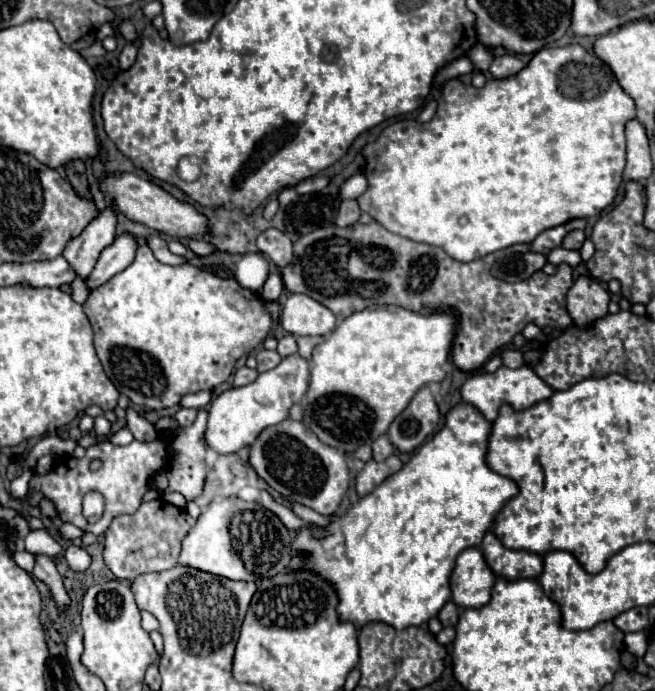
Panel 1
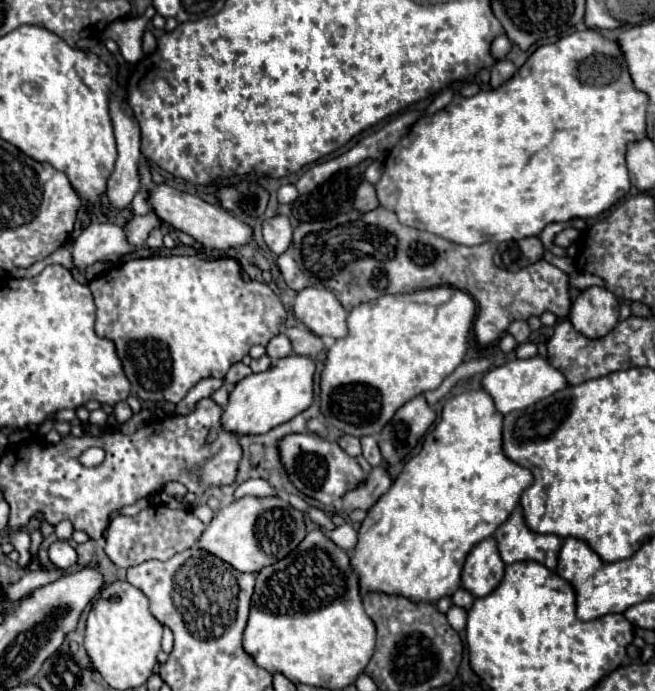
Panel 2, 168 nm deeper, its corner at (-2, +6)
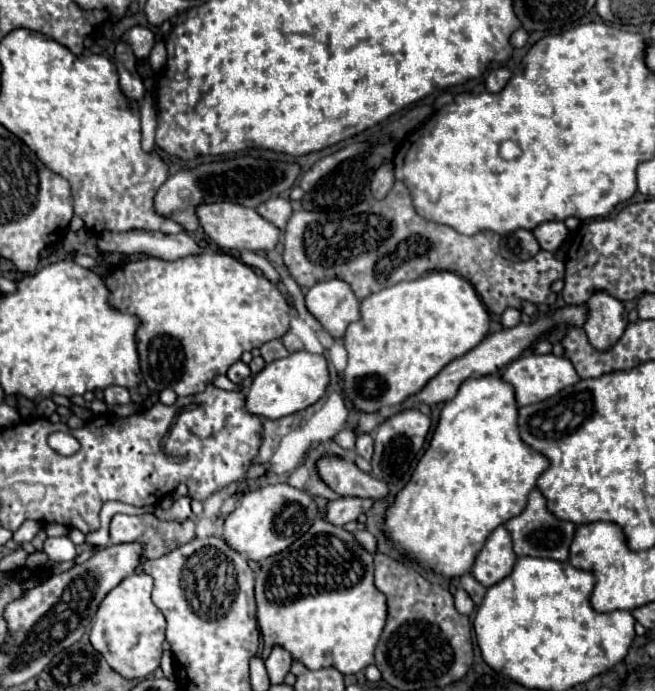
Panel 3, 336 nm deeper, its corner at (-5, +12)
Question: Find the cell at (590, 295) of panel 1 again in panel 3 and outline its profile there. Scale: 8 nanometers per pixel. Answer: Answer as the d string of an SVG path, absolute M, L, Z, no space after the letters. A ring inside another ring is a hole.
M595 292L589 298L587 306L589 306L589 318L583 330L587 332L589 342L597 350L605 352L607 348L611 348L611 344L615 344L615 340L619 340L619 336L623 336L629 324L625 308L619 300L615 300L607 292Z

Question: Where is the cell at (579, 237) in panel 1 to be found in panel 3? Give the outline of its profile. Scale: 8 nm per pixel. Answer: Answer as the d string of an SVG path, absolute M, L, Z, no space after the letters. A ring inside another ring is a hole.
M547 222L547 224L539 224L539 228L535 228L533 234L543 250L555 252L565 242L569 230L563 222Z

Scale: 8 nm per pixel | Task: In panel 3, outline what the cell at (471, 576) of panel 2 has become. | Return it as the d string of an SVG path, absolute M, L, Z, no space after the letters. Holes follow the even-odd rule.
M499 526L491 532L487 538L485 546L475 558L471 574L483 584L483 586L493 586L505 576L511 574L515 566L515 552L513 552L513 540L511 534L507 532L505 526Z

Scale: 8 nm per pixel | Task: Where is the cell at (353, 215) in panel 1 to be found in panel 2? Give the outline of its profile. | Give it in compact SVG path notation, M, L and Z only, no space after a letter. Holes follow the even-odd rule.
M362 182L354 194L354 208L360 212L368 212L368 210L374 210L376 206L378 206L378 198L376 198L374 186L368 182Z

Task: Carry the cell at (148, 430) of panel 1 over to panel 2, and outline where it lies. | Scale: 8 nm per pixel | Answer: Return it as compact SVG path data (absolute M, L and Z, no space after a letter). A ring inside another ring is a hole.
M118 402L118 404L114 406L114 416L116 416L116 420L122 424L122 422L130 420L130 418L134 416L134 412L132 412L132 408L130 408L126 402Z

